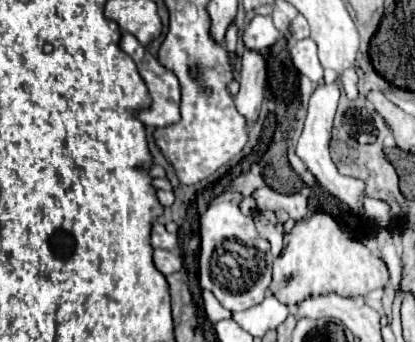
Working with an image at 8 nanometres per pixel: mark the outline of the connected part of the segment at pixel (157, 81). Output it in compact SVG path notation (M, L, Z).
M123 34L121 38L121 50L127 52L137 68L141 78L147 84L147 90L153 98L153 104L149 110L139 112L139 118L151 126L151 128L165 128L165 126L173 126L181 120L179 114L179 104L181 104L181 90L179 90L179 82L177 76L163 68L157 58L153 58L131 34Z

